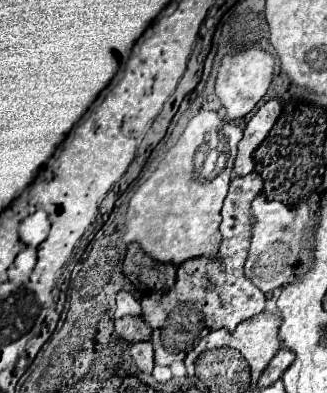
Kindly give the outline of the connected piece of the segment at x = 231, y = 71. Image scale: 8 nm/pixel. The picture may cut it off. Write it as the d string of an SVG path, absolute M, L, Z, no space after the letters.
M257 47L237 51L237 53L225 55L221 59L215 93L221 99L221 105L227 109L229 119L245 117L259 103L259 99L267 93L267 89L271 85L273 69L275 69L275 57L263 49L257 49Z

